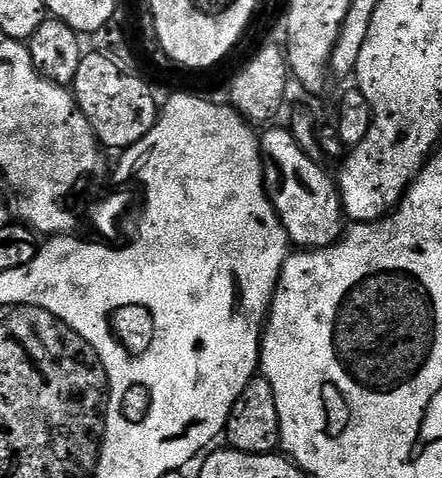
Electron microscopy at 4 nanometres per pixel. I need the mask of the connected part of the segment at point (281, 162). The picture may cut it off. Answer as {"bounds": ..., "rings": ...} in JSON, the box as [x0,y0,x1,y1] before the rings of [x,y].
{"bounds":[259,128,347,250],"rings":[[[289,128],[269,130],[259,138],[261,160],[265,163],[267,189],[277,209],[279,220],[289,233],[294,247],[307,250],[322,250],[340,240],[347,219],[341,205],[338,183],[324,170],[320,162],[311,160],[293,138]]]}

